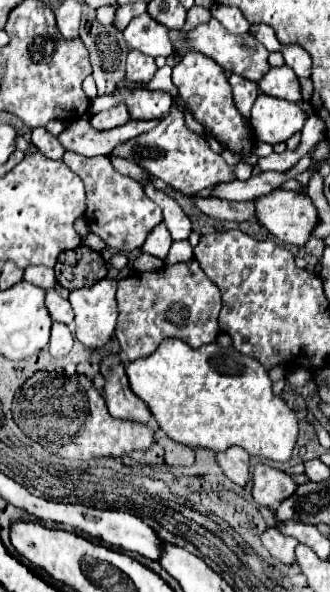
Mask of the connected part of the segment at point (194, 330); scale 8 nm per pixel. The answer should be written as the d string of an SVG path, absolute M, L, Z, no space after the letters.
M197 260L169 264L155 272L131 272L117 286L117 328L115 336L123 356L131 362L153 354L163 338L179 338L185 344L199 348L215 342L217 310L221 310L221 294L217 286L201 270Z

